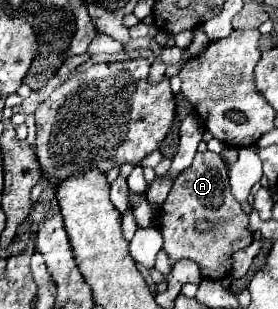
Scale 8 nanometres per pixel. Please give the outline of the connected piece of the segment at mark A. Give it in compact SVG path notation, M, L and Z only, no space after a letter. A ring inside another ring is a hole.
M197 152L189 170L181 172L173 182L173 188L159 208L159 230L163 232L163 250L169 254L171 266L179 260L193 260L201 268L201 276L209 280L223 280L231 274L231 258L235 252L245 250L253 242L253 232L249 230L249 218L241 210L241 204L231 194L227 164L219 154ZM199 220L219 222L209 232L197 232L195 224Z

